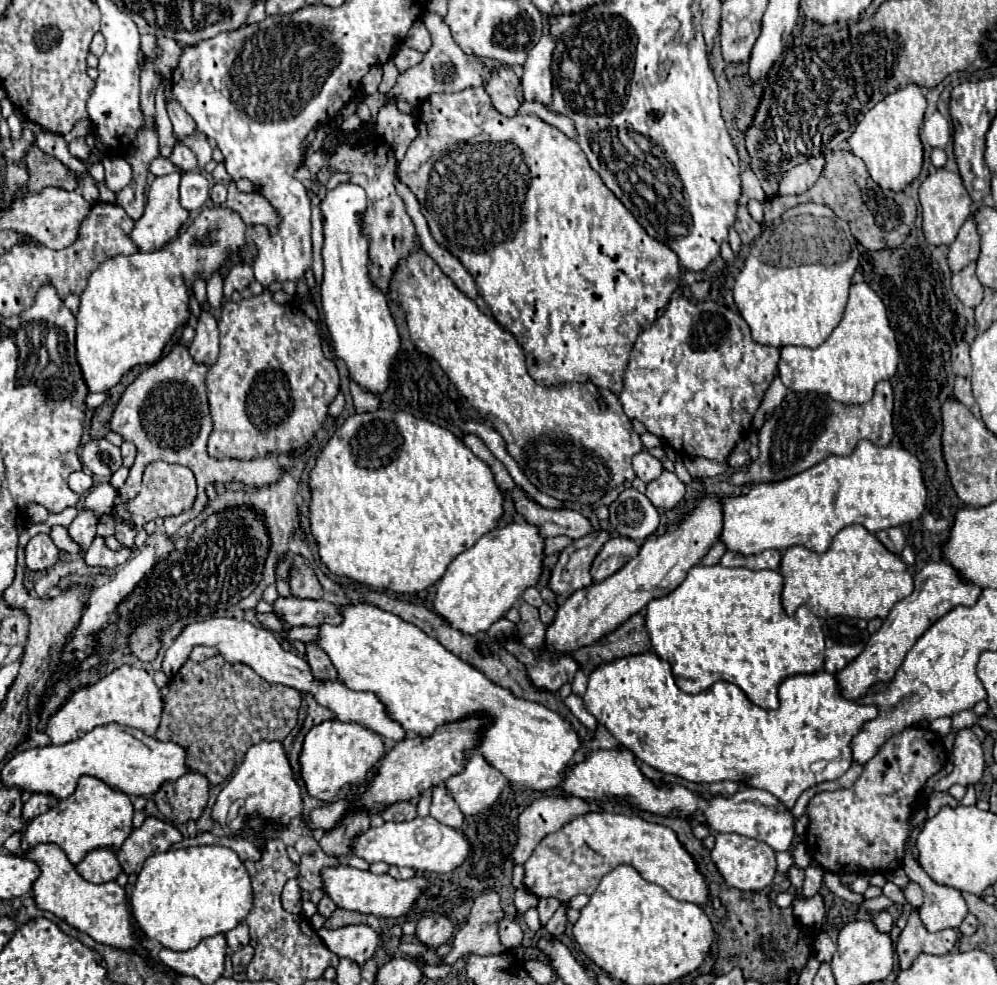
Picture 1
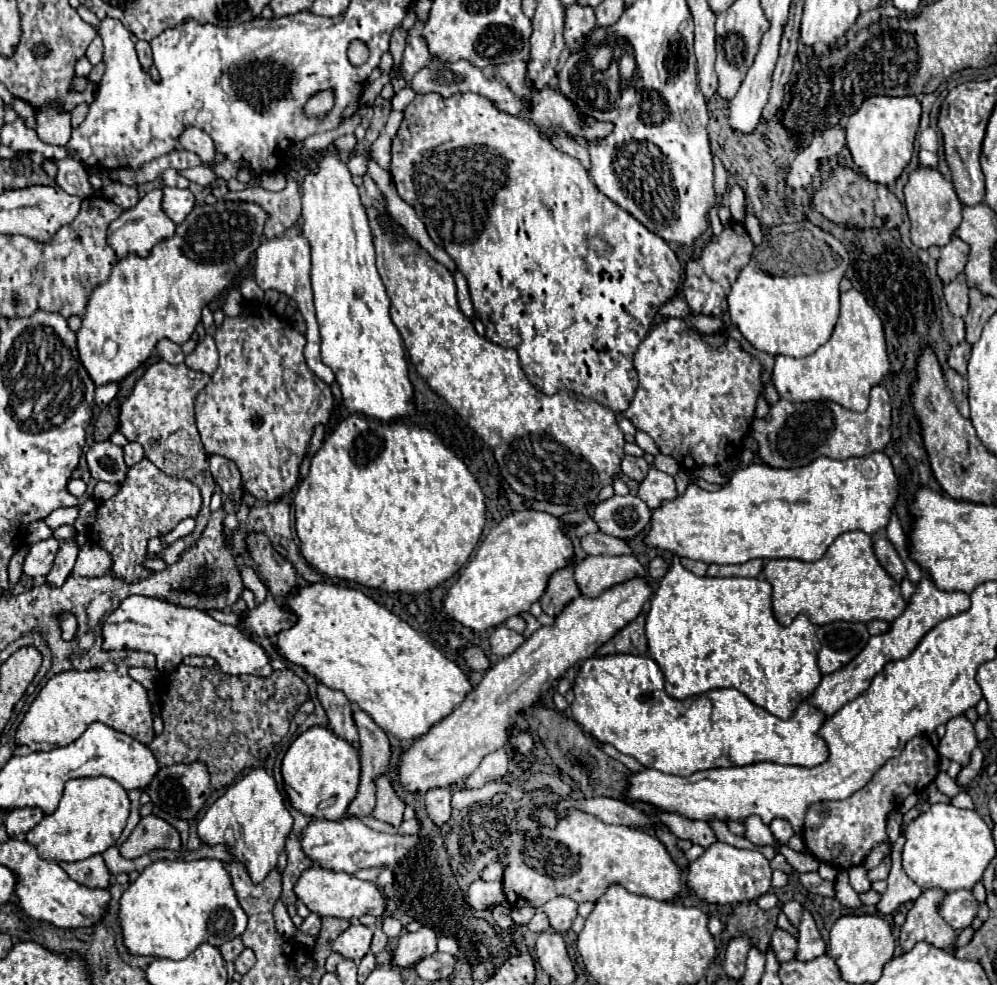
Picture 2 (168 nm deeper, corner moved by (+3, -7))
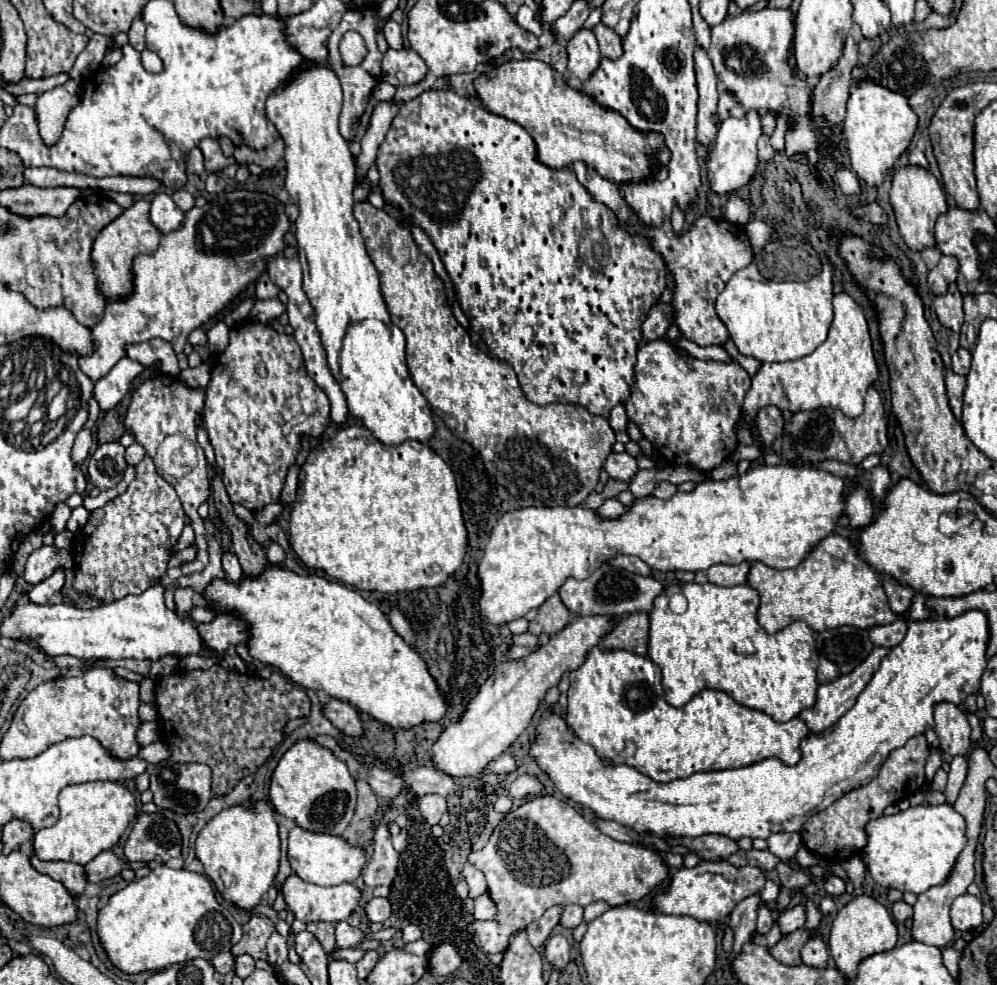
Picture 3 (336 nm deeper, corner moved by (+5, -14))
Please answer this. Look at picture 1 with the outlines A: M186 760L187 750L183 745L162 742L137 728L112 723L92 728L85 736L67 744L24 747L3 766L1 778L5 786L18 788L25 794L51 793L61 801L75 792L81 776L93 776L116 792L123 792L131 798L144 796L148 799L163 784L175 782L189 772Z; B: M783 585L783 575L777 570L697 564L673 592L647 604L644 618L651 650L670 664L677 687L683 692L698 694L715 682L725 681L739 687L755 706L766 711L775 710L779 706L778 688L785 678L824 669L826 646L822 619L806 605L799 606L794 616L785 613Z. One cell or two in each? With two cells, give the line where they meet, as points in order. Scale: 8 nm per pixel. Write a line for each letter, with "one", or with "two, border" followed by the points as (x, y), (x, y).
A: one
B: one

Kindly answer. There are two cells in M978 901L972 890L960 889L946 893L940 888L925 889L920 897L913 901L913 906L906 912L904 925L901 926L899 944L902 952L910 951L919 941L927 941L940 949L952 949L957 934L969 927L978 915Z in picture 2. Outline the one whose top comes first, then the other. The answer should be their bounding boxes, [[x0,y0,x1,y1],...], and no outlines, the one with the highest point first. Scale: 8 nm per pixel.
[[899,888,957,952],[939,889,978,931]]

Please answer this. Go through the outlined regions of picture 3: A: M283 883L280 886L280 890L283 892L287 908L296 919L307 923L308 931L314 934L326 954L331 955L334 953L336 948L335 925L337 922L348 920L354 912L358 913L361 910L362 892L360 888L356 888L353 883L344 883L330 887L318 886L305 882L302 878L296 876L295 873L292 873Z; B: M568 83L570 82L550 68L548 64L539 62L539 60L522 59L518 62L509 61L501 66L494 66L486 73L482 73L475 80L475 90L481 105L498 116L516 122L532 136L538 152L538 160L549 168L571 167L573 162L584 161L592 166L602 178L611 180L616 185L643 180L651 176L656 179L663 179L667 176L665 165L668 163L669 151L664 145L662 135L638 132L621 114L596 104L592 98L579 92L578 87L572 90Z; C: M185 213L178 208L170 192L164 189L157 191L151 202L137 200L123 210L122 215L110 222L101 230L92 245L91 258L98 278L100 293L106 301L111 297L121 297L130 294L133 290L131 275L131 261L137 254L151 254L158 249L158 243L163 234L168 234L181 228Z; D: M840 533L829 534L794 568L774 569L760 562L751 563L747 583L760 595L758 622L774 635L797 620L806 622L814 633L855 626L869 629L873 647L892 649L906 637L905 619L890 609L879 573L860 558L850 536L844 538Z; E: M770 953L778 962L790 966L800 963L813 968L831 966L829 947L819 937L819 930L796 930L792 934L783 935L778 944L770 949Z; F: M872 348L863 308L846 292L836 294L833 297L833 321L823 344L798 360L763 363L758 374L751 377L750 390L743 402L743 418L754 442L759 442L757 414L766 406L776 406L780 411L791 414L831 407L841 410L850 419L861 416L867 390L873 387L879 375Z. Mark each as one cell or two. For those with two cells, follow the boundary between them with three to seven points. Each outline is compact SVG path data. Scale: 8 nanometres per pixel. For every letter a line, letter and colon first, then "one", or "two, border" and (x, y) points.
A: two, border (307, 923), (309, 921), (322, 920), (334, 925)
B: one
C: two, border (151, 202), (148, 217), (163, 233)
D: two, border (898, 616), (894, 621), (876, 625), (869, 629)
E: two, border (818, 935), (813, 934), (801, 946), (799, 952), (801, 962)
F: one

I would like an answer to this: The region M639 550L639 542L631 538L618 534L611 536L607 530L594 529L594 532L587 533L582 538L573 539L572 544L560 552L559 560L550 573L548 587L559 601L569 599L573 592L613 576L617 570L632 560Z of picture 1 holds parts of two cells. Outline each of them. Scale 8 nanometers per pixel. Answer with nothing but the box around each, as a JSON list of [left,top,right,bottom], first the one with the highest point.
[[548,529,610,601],[590,534,639,583]]

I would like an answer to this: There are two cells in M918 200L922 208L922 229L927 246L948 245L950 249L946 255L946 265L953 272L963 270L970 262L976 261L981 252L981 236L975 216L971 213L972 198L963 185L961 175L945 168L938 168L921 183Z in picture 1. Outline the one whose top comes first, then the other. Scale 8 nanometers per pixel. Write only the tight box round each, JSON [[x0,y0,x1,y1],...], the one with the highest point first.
[[918,168,972,246],[946,215,981,271]]

